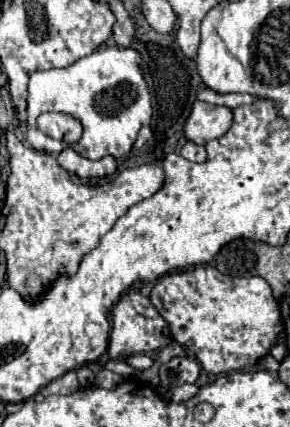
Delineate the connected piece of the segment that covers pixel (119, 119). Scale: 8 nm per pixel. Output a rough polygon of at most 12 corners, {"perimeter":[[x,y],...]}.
{"perimeter":[[104,46],[30,76],[26,140],[42,112],[82,124],[92,160],[128,156],[152,118],[140,54]]}

